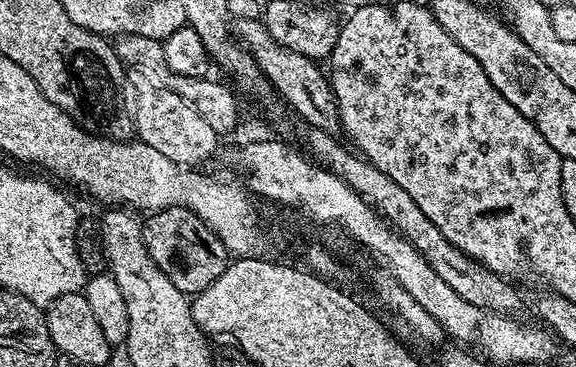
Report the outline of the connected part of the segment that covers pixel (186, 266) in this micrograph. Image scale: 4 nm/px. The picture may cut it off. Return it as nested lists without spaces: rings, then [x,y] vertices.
[[[171,208],[150,213],[144,218],[141,230],[143,243],[159,271],[163,271],[163,275],[187,295],[196,295],[211,287],[230,263],[231,254],[227,247],[223,247],[219,235],[215,235],[215,231],[189,209]]]

